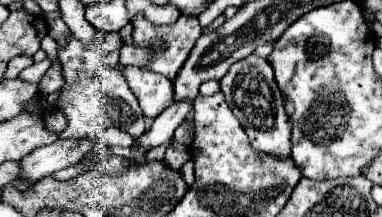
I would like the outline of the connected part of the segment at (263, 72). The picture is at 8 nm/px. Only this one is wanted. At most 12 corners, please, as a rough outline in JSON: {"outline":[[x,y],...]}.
{"outline":[[256,55],[220,79],[258,153],[290,157],[290,121],[272,67]]}

